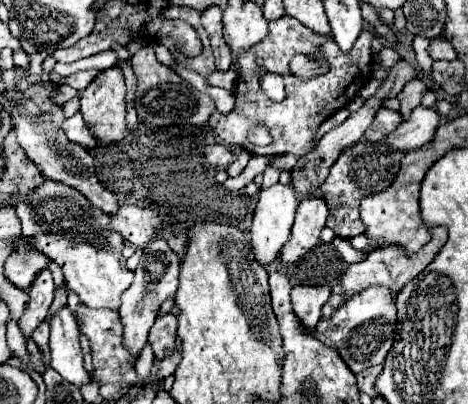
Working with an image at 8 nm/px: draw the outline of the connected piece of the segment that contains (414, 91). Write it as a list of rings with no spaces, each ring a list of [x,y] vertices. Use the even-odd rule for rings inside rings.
[[[417,76],[417,80],[409,80],[409,84],[405,84],[405,88],[399,92],[399,102],[401,102],[401,116],[409,116],[409,112],[415,108],[415,106],[419,106],[419,102],[421,102],[421,98],[425,96],[425,92],[427,92],[429,88],[427,88],[427,82],[423,80],[423,78],[419,78]]]

